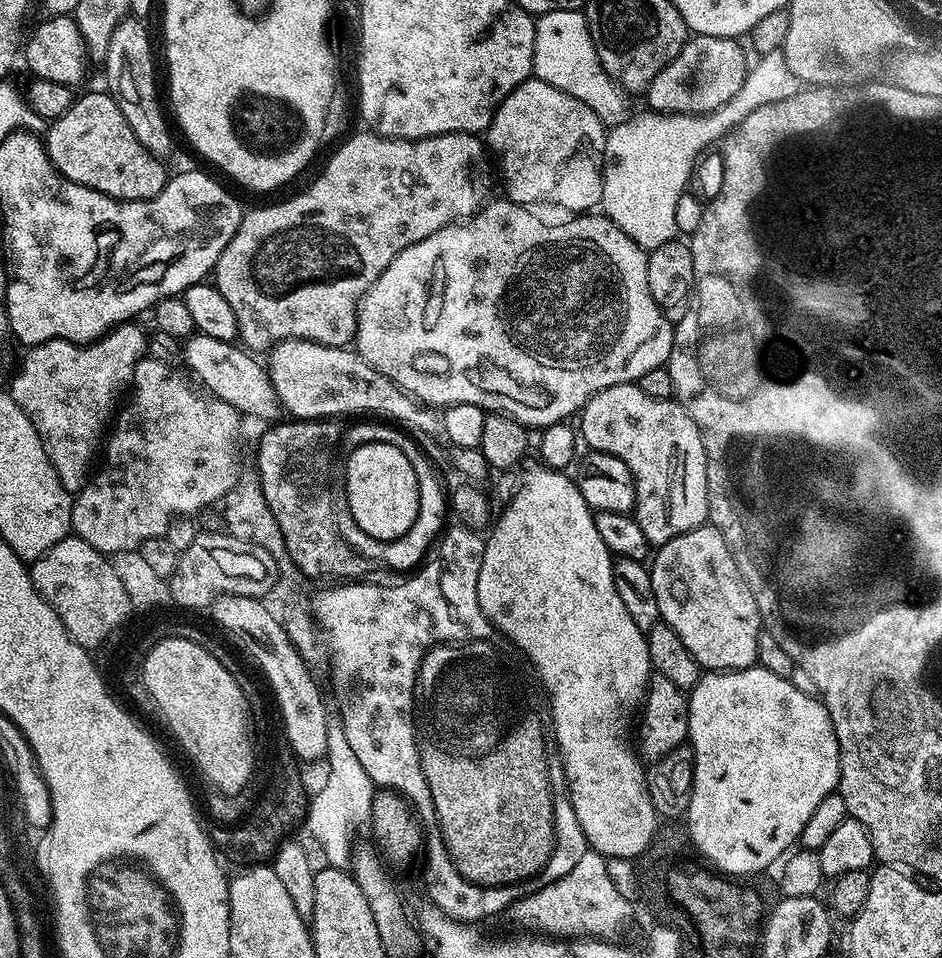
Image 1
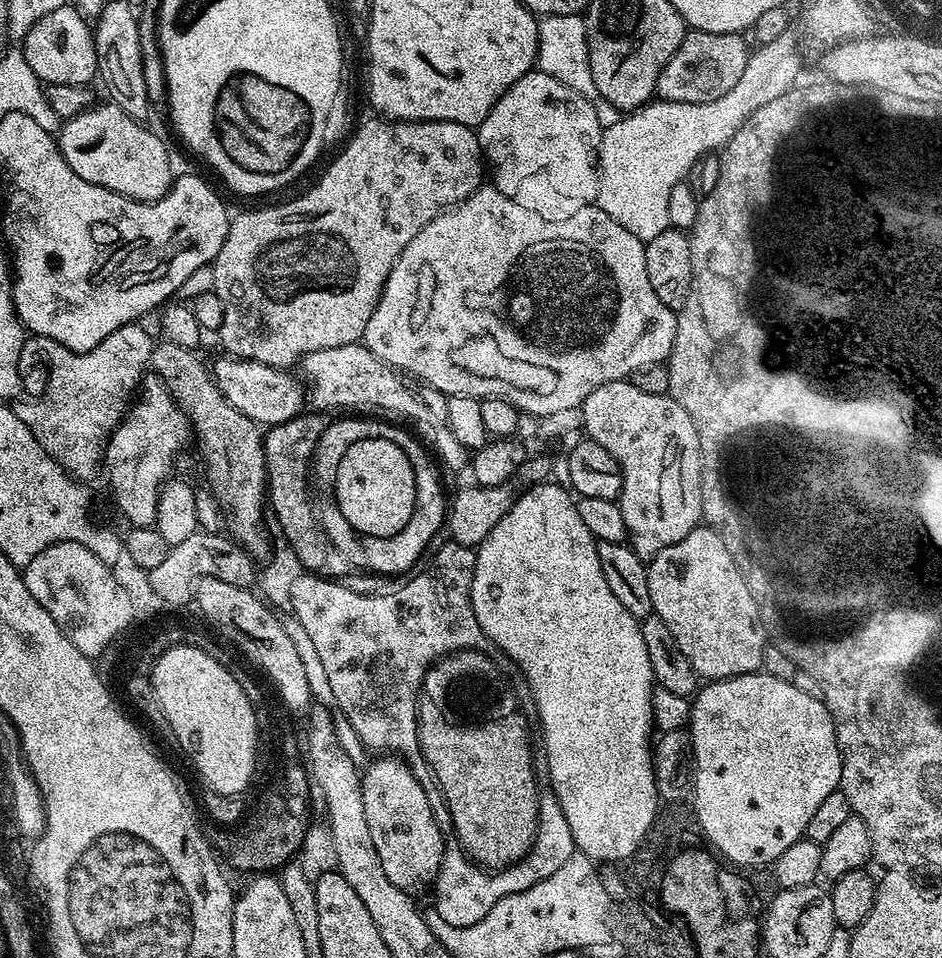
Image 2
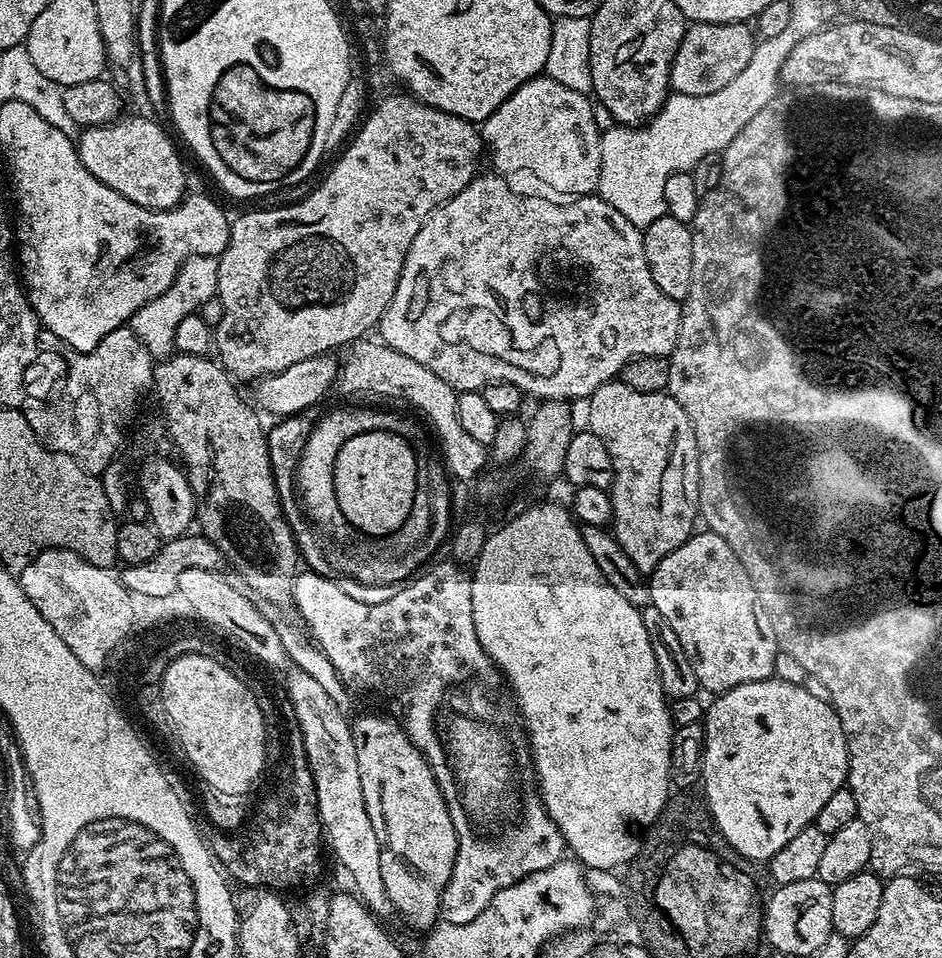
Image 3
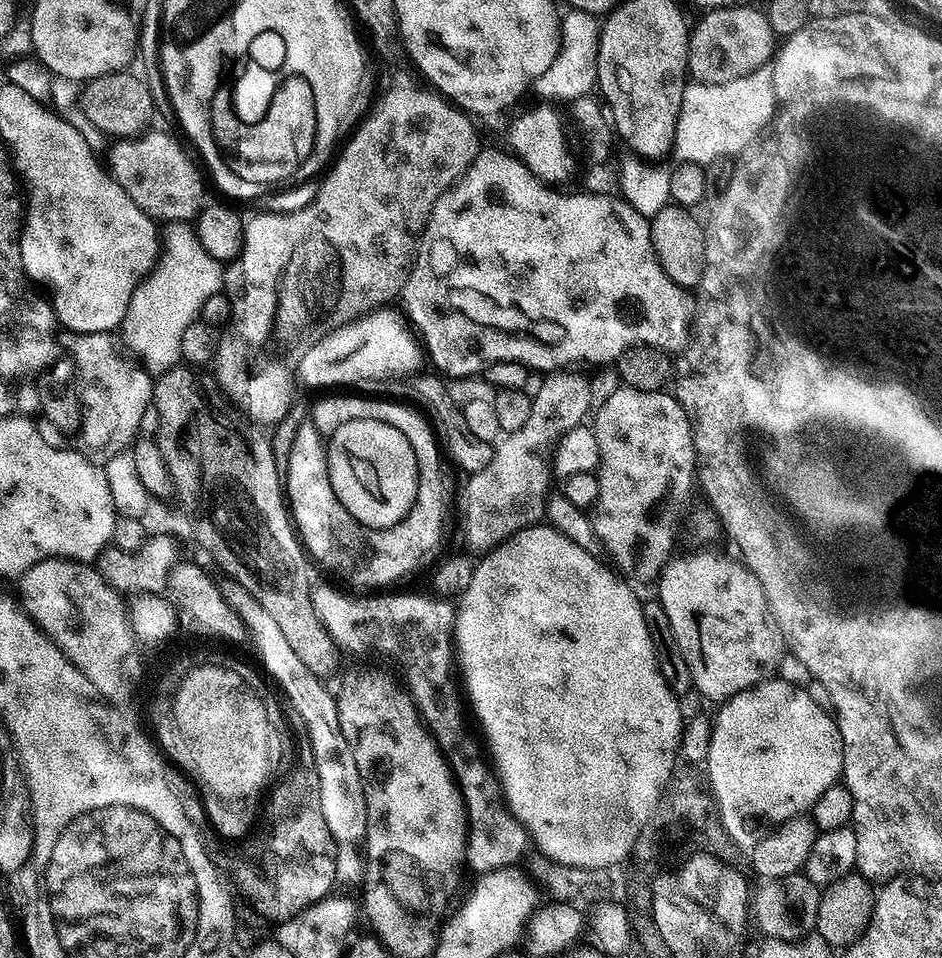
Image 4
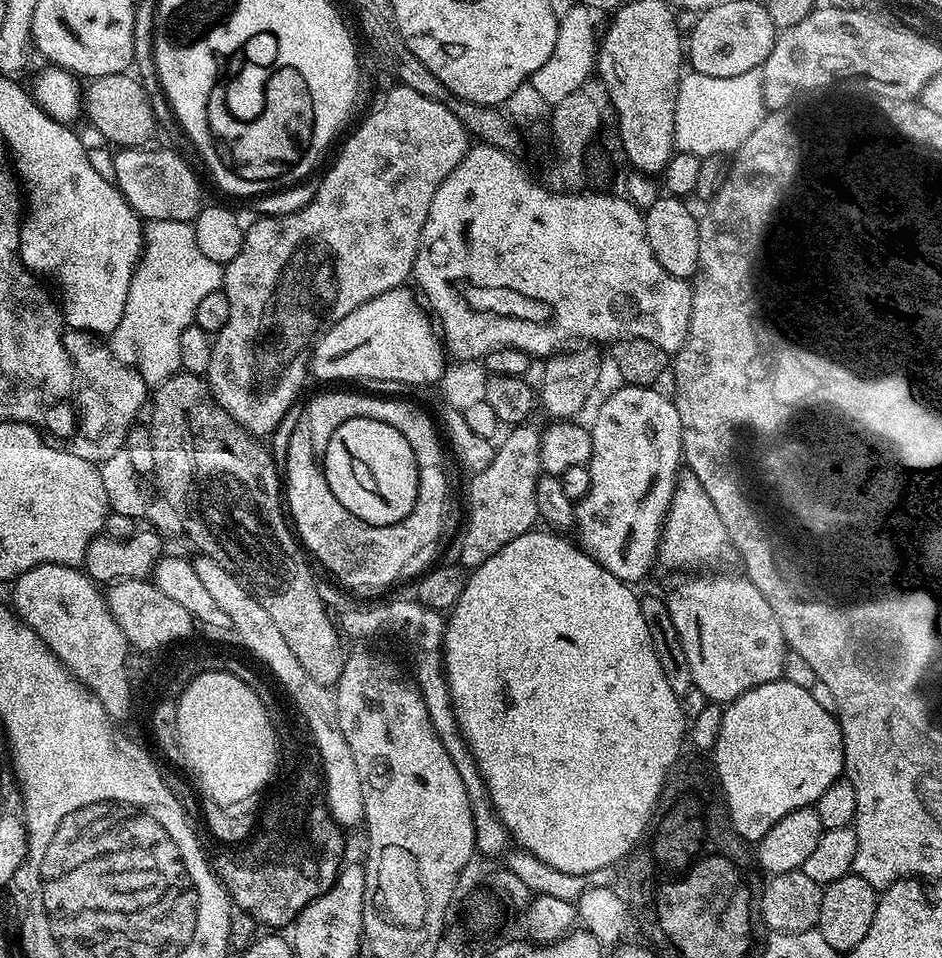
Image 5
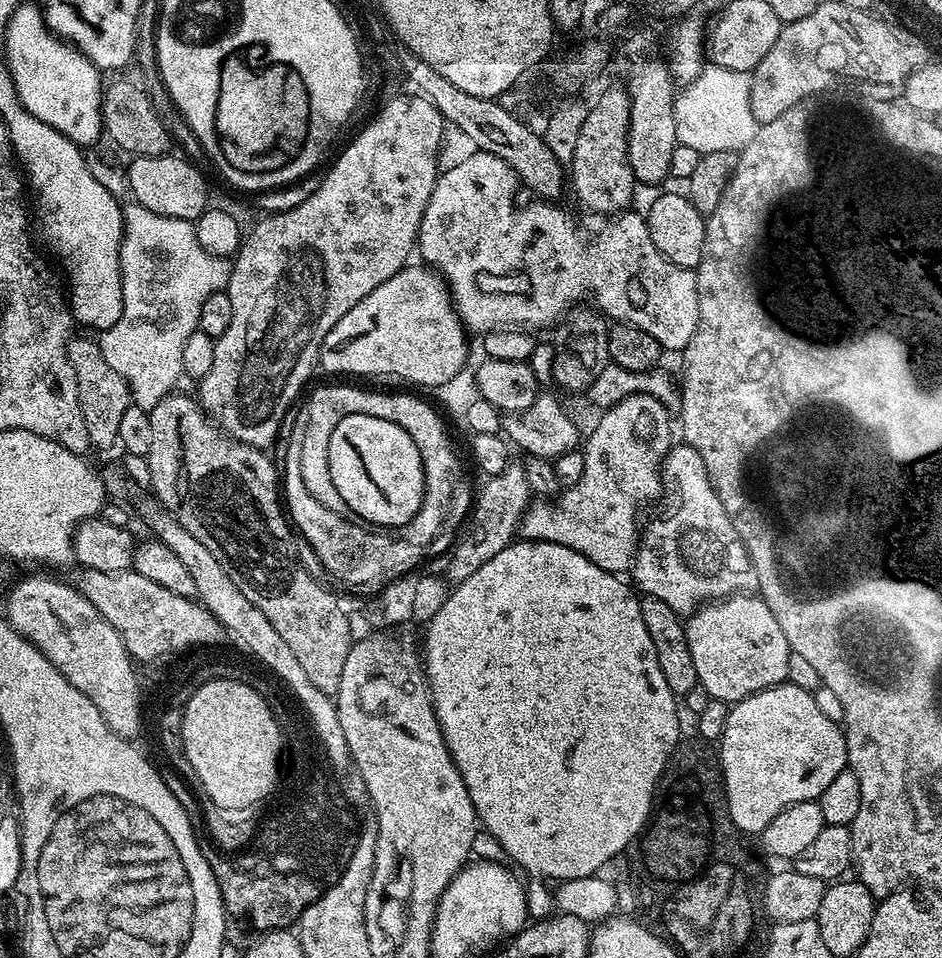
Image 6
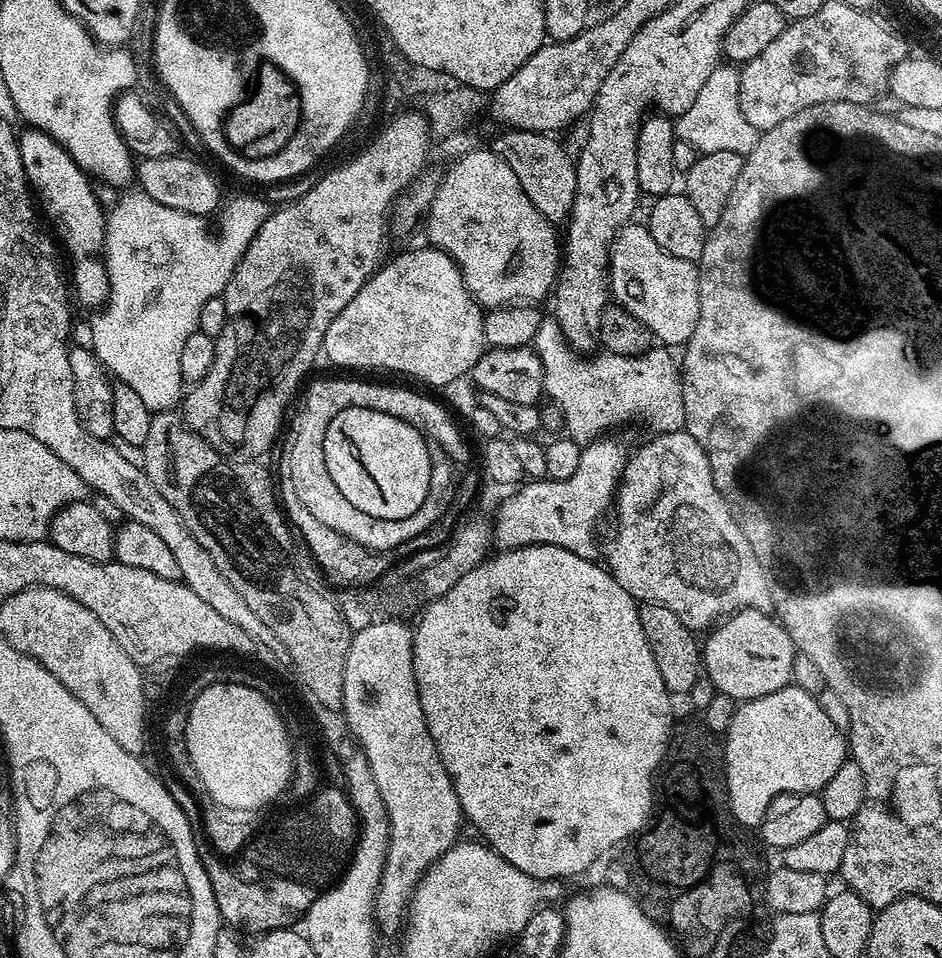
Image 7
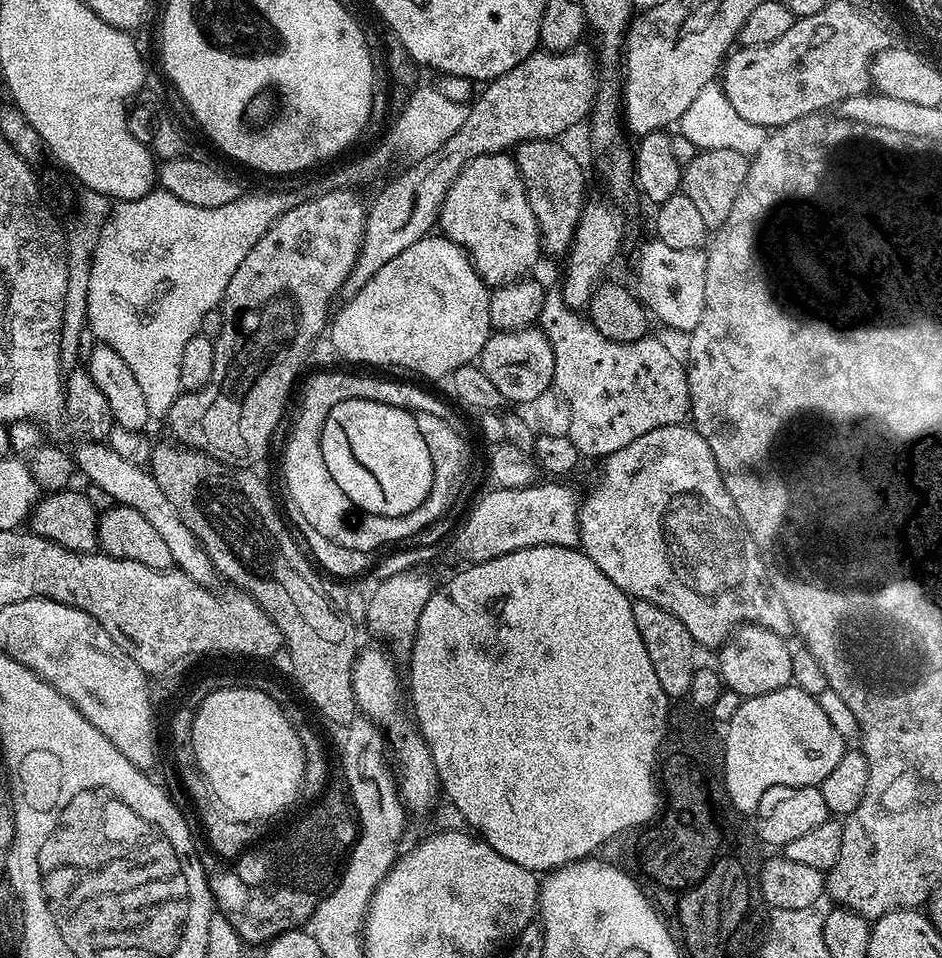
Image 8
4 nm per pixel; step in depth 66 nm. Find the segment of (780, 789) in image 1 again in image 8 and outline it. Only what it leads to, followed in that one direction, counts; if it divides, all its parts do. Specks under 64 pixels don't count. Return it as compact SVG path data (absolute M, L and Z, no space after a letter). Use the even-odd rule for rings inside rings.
M789 686L770 694L741 699L738 714L734 714L734 718L728 721L723 733L722 751L724 789L728 791L732 807L741 814L752 814L755 813L758 802L762 802L762 794L766 794L770 786L820 785L826 774L838 766L838 758L842 758L846 751L846 740L834 730L833 723L826 718L817 697Z

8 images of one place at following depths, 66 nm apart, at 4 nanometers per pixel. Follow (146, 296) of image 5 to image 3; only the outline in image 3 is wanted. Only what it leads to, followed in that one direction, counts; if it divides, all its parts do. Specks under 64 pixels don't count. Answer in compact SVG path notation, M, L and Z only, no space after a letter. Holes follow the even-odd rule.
M191 256L165 292L150 302L140 304L133 314L130 327L153 358L167 358L174 352L174 330L182 318L199 313L206 301L217 295L219 259L214 256Z

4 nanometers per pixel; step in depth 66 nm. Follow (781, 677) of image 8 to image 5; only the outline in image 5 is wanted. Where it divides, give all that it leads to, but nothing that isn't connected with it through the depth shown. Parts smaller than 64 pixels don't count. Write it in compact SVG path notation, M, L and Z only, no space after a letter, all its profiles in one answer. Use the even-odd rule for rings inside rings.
M728 572L696 575L700 574L685 575L688 577L672 593L667 593L670 618L674 618L674 630L678 630L678 642L682 642L682 651L686 653L694 687L702 690L709 702L727 706L742 694L783 677L786 645L782 626L778 626L770 602L766 602L762 590L752 580L743 575L731 576Z

